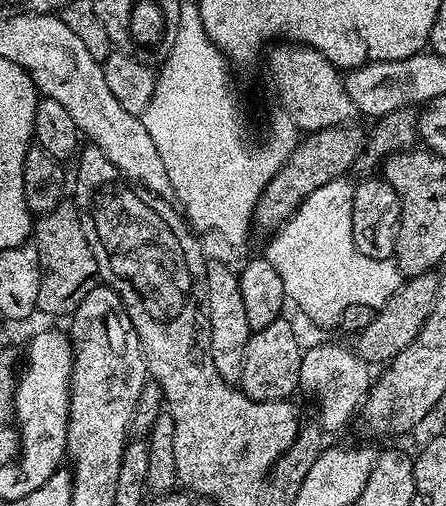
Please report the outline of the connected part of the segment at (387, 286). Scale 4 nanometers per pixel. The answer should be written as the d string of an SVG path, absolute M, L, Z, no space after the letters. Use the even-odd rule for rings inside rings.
M339 178L315 188L268 244L266 258L282 278L285 297L316 324L339 325L342 310L349 305L382 308L402 283L402 273L392 260L366 258L354 246L353 187L353 181Z

